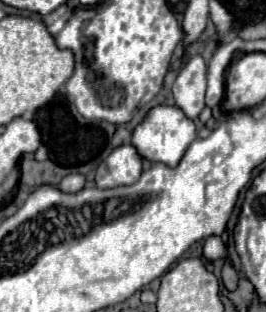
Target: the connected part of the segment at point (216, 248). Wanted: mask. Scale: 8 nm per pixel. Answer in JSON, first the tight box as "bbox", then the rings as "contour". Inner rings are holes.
{"bbox":[203,237,227,261],"contour":[[[207,237],[203,243],[203,257],[209,261],[217,261],[217,259],[227,259],[227,247],[221,241],[221,237]]]}

